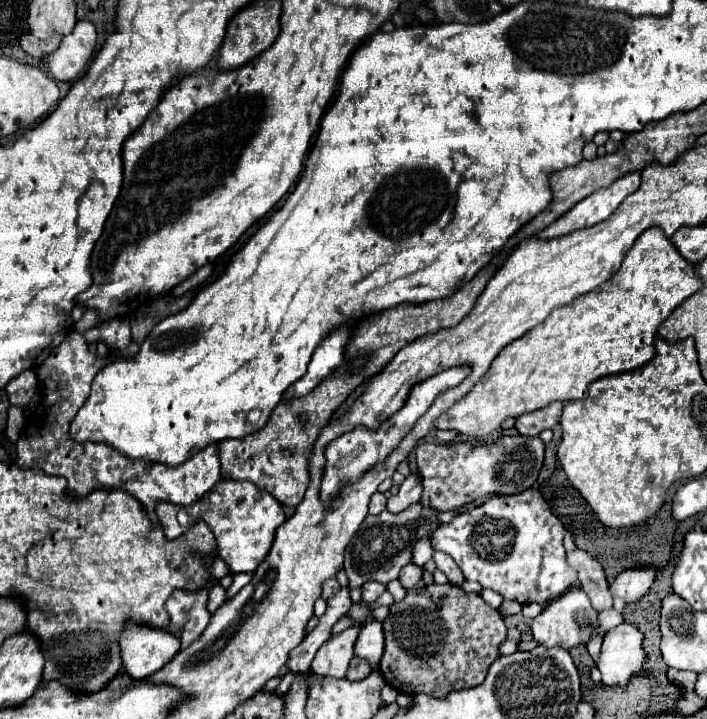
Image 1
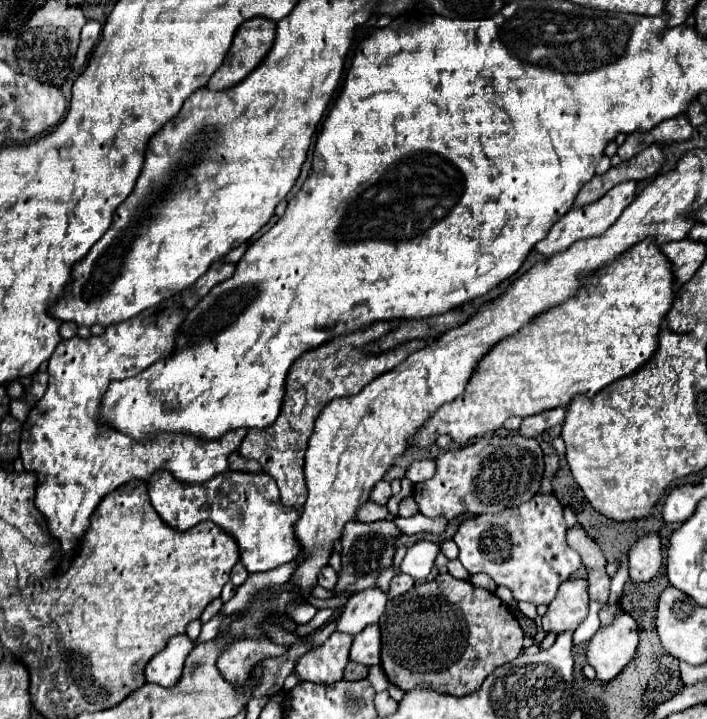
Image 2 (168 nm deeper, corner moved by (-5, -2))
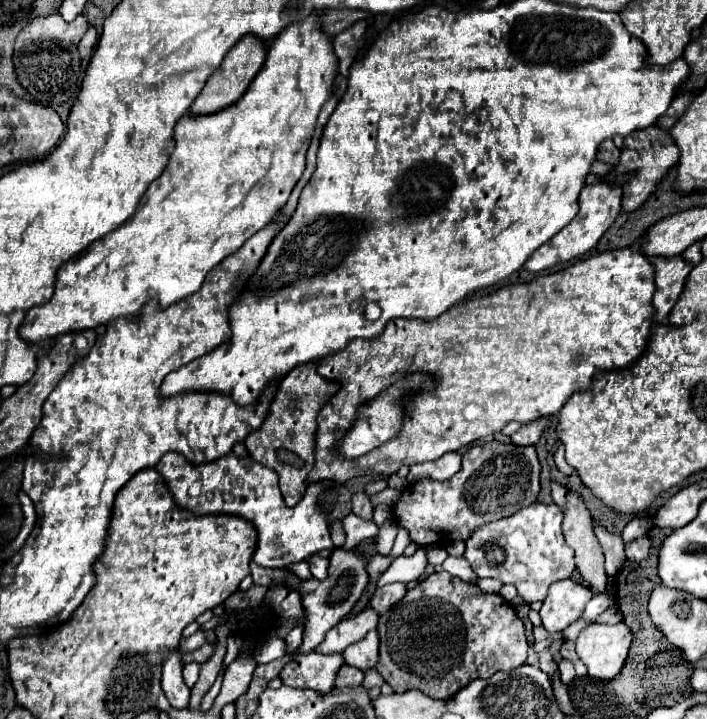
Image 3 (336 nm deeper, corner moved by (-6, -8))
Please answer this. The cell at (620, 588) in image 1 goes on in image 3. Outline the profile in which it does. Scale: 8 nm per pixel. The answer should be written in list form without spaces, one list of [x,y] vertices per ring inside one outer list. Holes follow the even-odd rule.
[[[650,536],[636,538],[632,544],[626,546],[626,558],[628,558],[630,562],[640,564],[640,562],[644,562],[644,560],[648,558],[650,548],[652,548],[652,540],[650,540]]]

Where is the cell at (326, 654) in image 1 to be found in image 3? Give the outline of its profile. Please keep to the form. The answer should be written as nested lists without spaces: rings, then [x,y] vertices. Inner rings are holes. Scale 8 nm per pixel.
[[[320,652],[298,654],[284,666],[280,678],[286,686],[310,688],[320,694],[328,694],[334,688],[336,672],[340,670],[342,664],[344,664],[342,654],[320,654]]]

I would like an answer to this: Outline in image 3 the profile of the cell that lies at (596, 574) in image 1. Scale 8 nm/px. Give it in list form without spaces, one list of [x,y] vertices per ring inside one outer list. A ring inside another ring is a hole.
[[[576,494],[566,496],[562,530],[566,544],[572,546],[576,552],[576,568],[580,576],[588,582],[594,594],[604,594],[608,586],[608,576],[604,572],[602,548],[594,534],[590,512],[586,510],[582,498]]]

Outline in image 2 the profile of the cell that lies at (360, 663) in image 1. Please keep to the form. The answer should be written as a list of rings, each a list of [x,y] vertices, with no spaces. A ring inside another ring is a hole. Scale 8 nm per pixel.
[[[349,662],[347,666],[345,666],[345,680],[363,680],[363,678],[367,678],[367,672],[369,672],[369,668],[367,666],[363,666],[363,664],[357,664],[357,662]]]

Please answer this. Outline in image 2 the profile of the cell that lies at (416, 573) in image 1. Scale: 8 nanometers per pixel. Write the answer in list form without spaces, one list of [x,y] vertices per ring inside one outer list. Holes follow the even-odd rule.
[[[397,574],[397,576],[391,580],[391,584],[389,584],[387,596],[389,596],[389,598],[401,596],[401,594],[405,594],[413,584],[415,584],[415,580],[413,580],[411,576],[407,576],[407,574]]]

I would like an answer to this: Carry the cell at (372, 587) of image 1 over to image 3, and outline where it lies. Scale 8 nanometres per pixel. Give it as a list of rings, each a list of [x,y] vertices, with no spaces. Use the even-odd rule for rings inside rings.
[[[368,606],[362,612],[358,612],[356,616],[346,618],[340,624],[336,624],[326,634],[324,642],[318,646],[318,652],[322,652],[322,654],[344,652],[344,648],[348,648],[350,644],[366,638],[366,634],[370,630],[374,630],[376,624],[378,624],[378,614],[376,614],[376,610],[372,610],[372,606]]]

